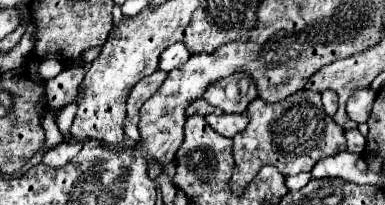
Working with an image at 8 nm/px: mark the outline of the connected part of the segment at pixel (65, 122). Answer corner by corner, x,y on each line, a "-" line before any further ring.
76,104
66,106
64,109
62,109
56,119
59,130
63,135
63,141
66,143
68,143
72,138
70,128
76,116
77,108
78,106

